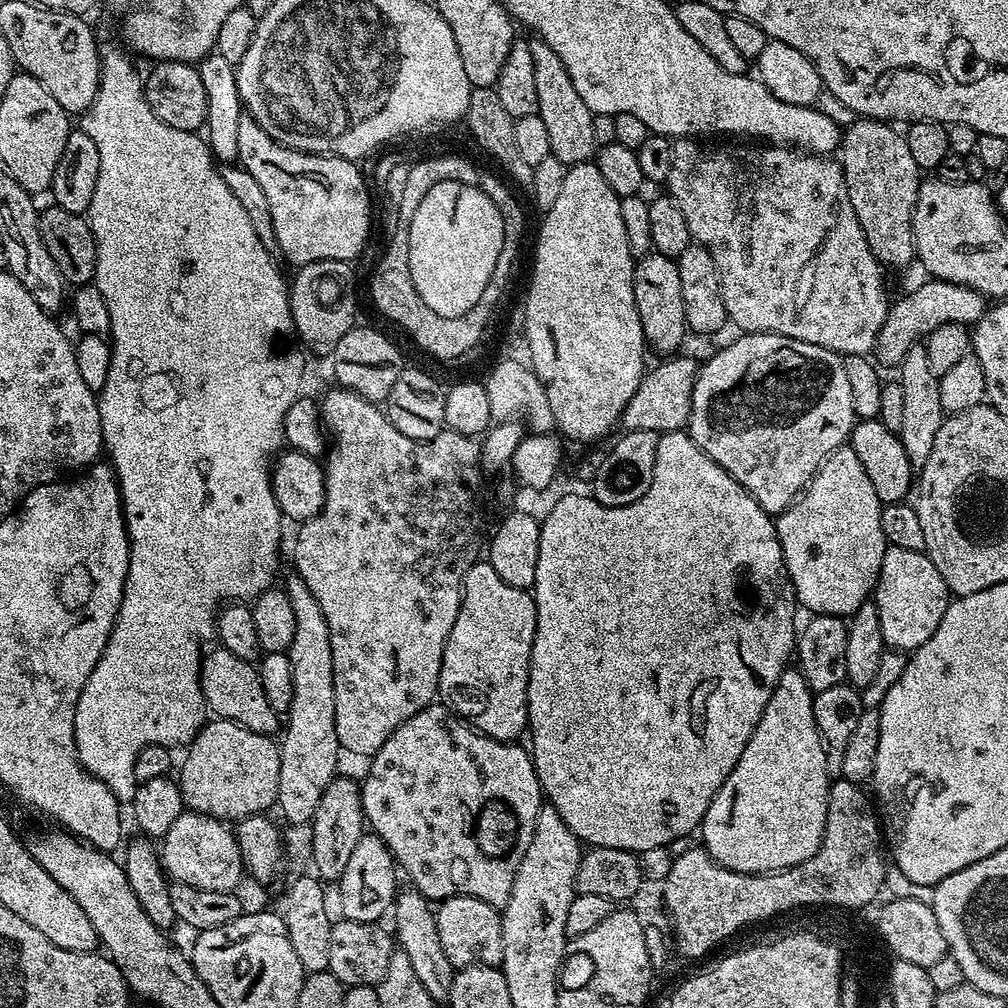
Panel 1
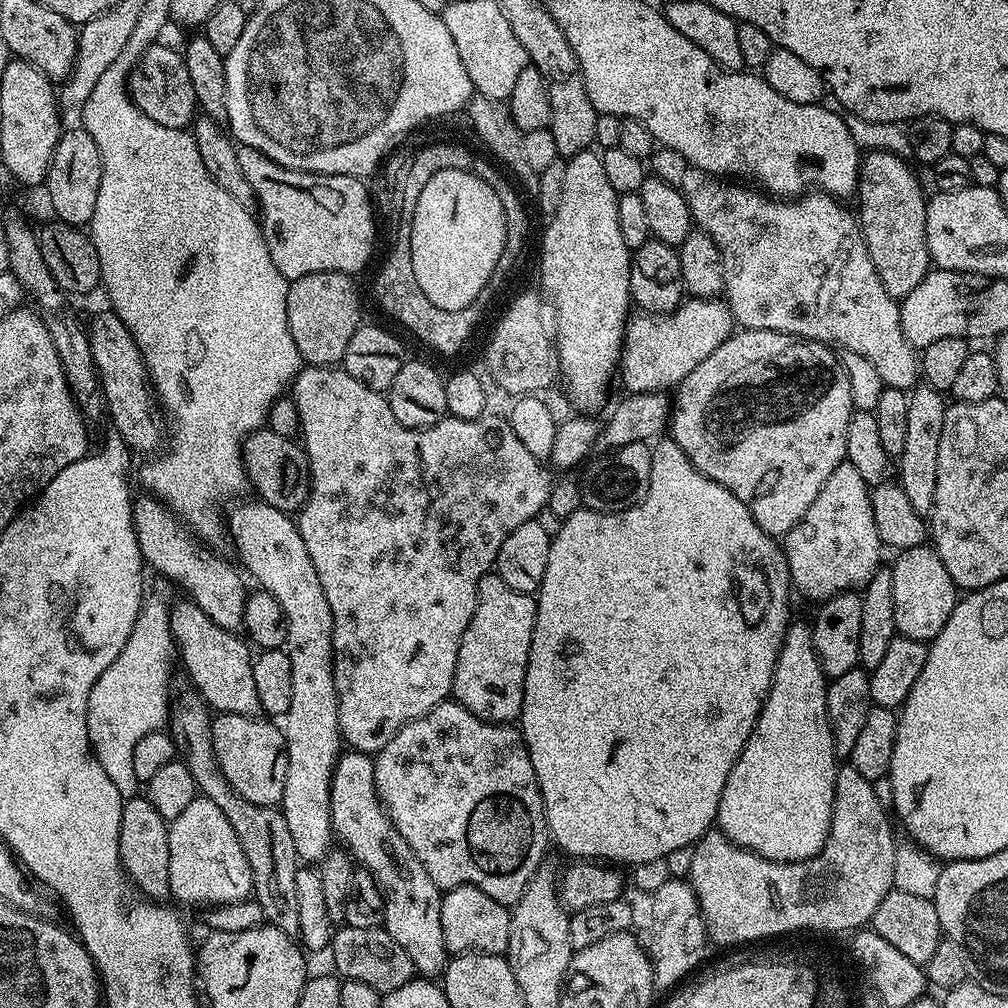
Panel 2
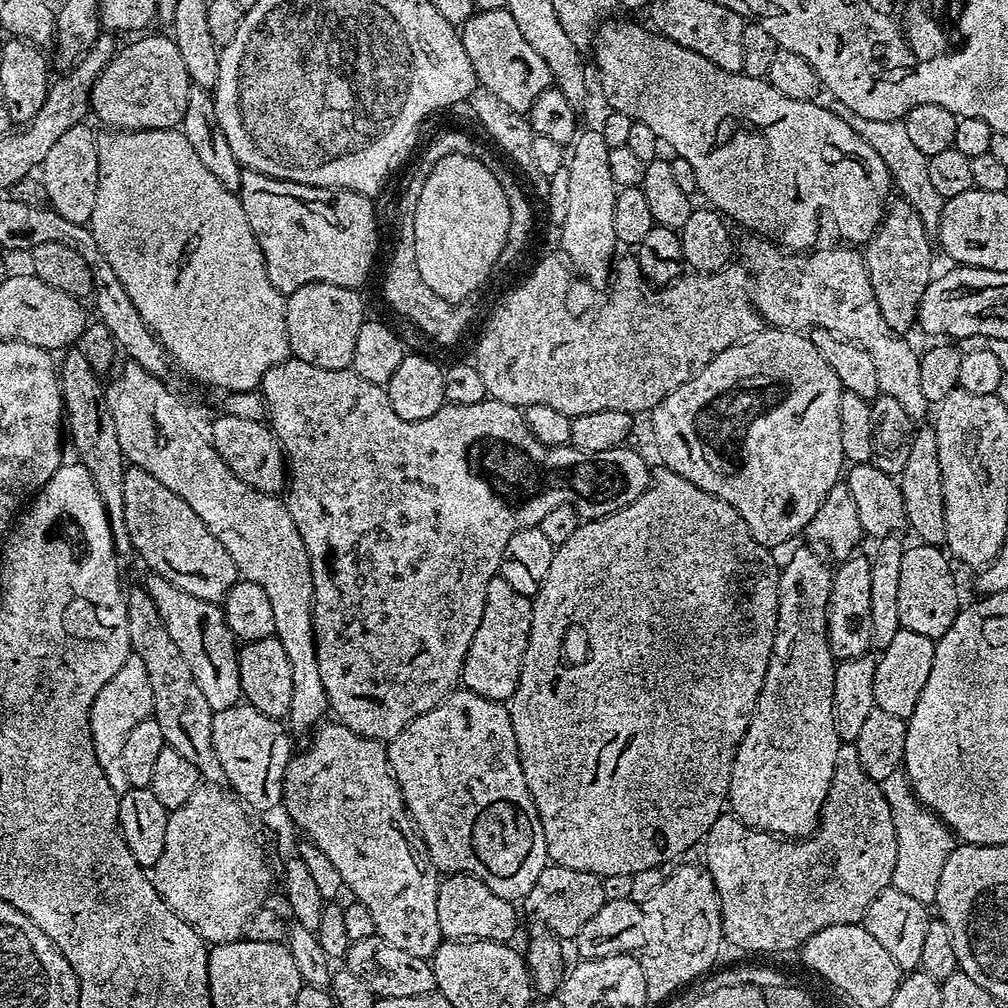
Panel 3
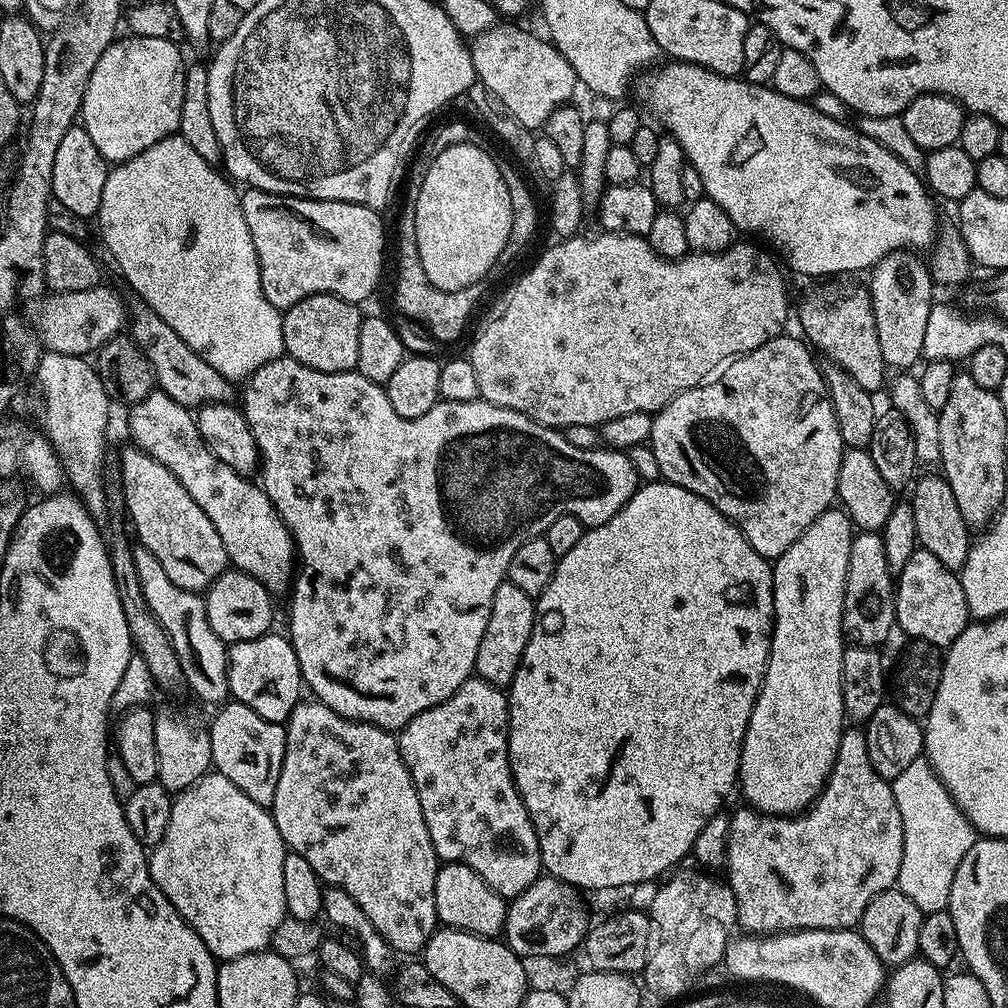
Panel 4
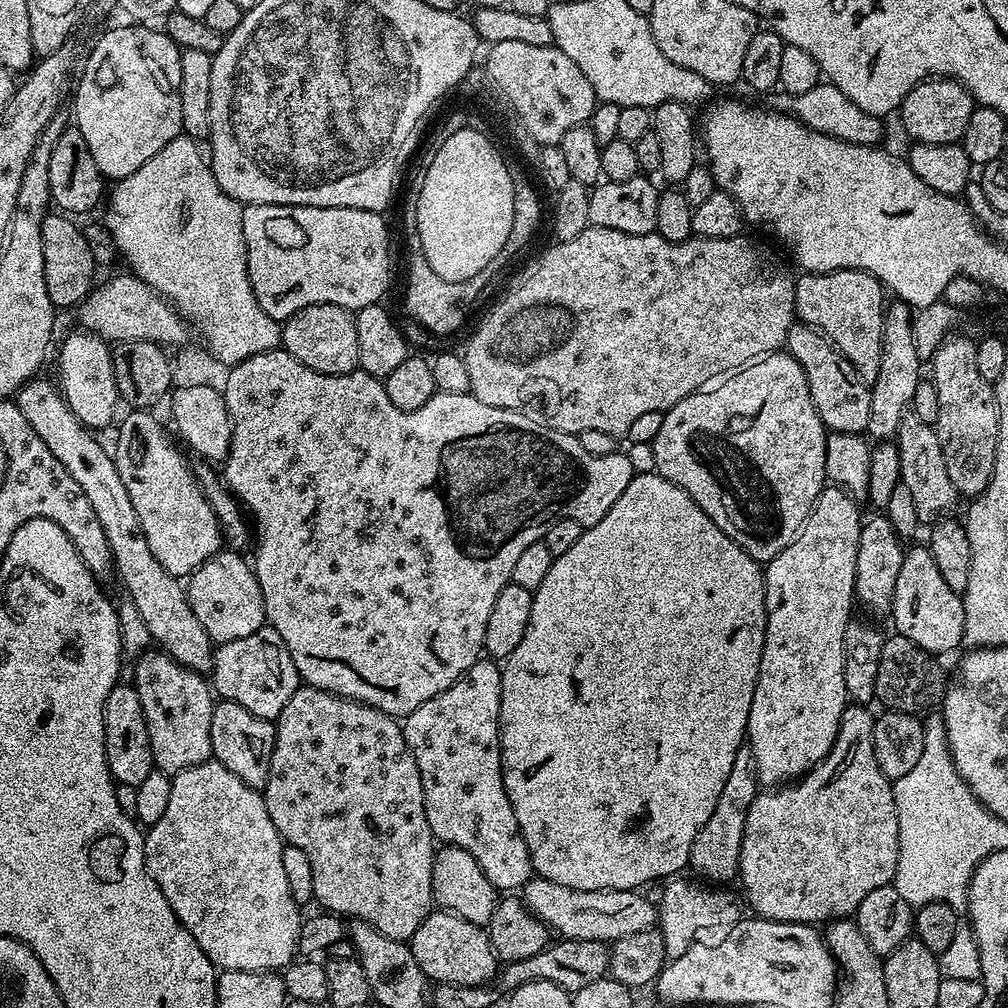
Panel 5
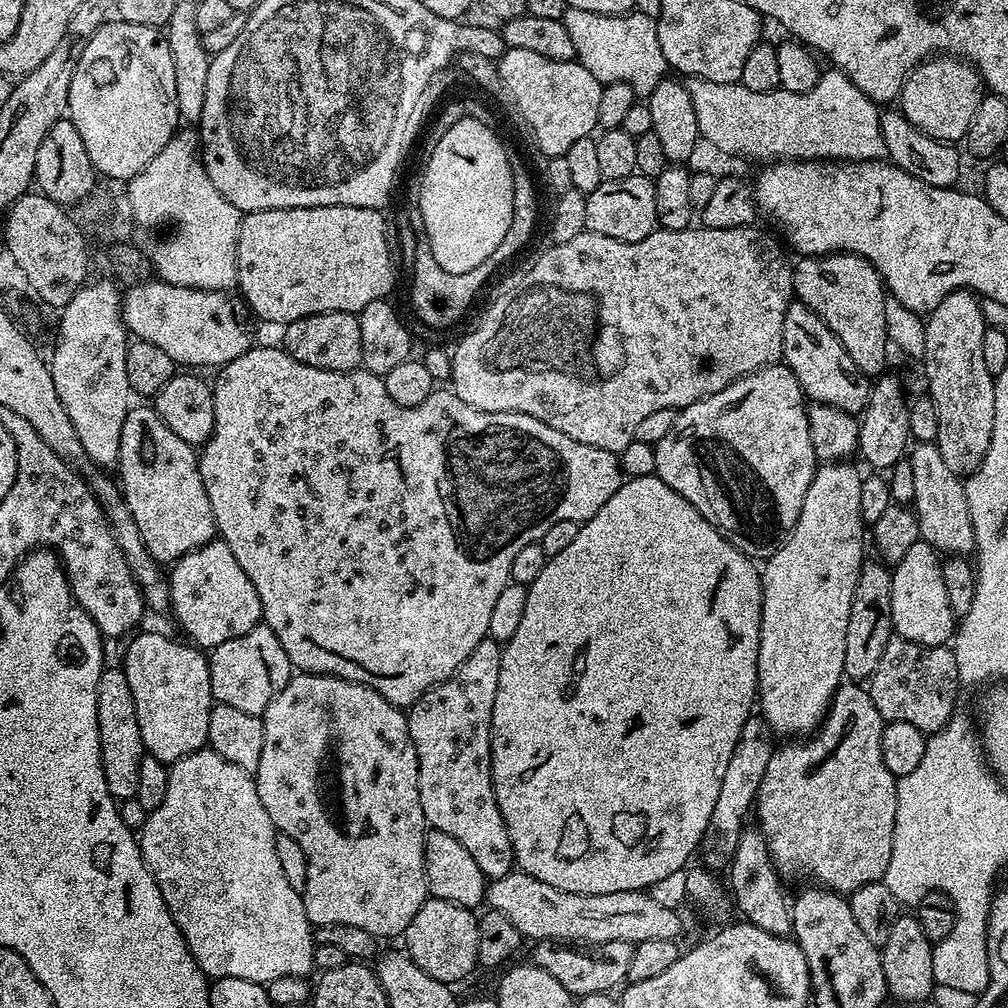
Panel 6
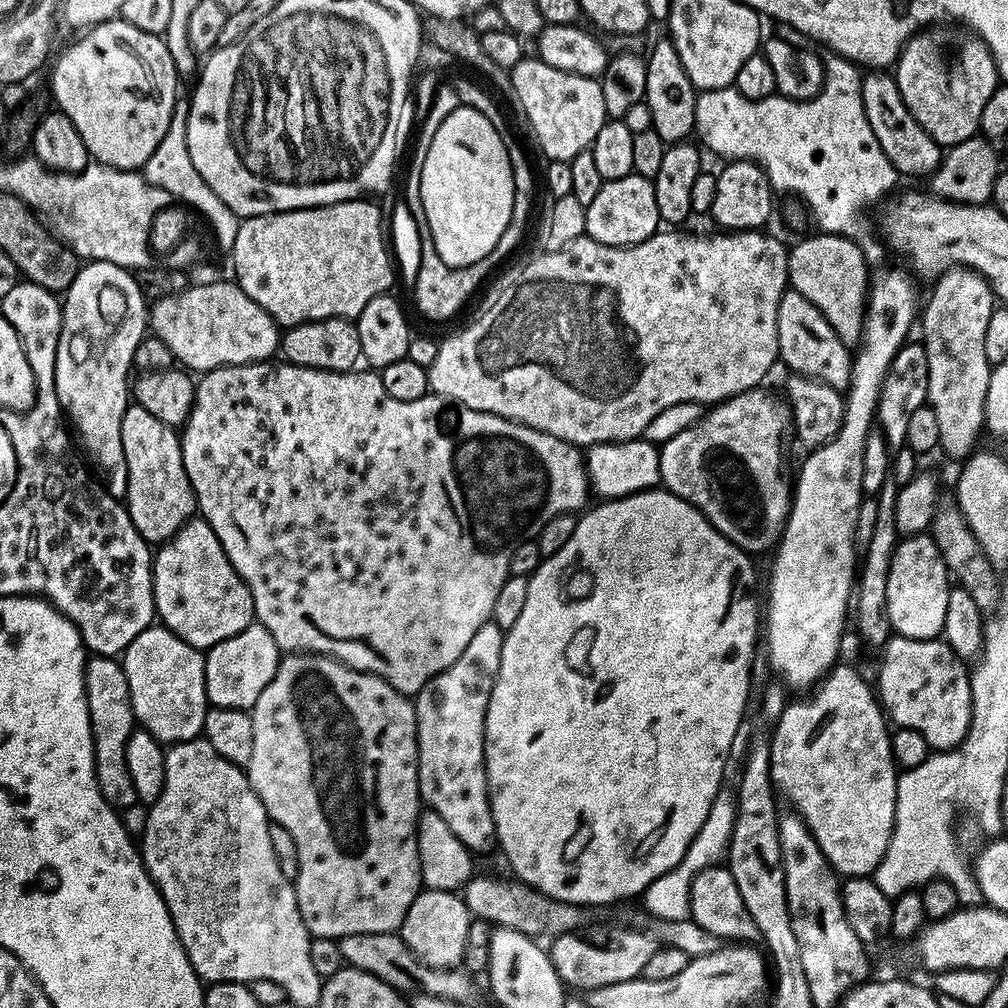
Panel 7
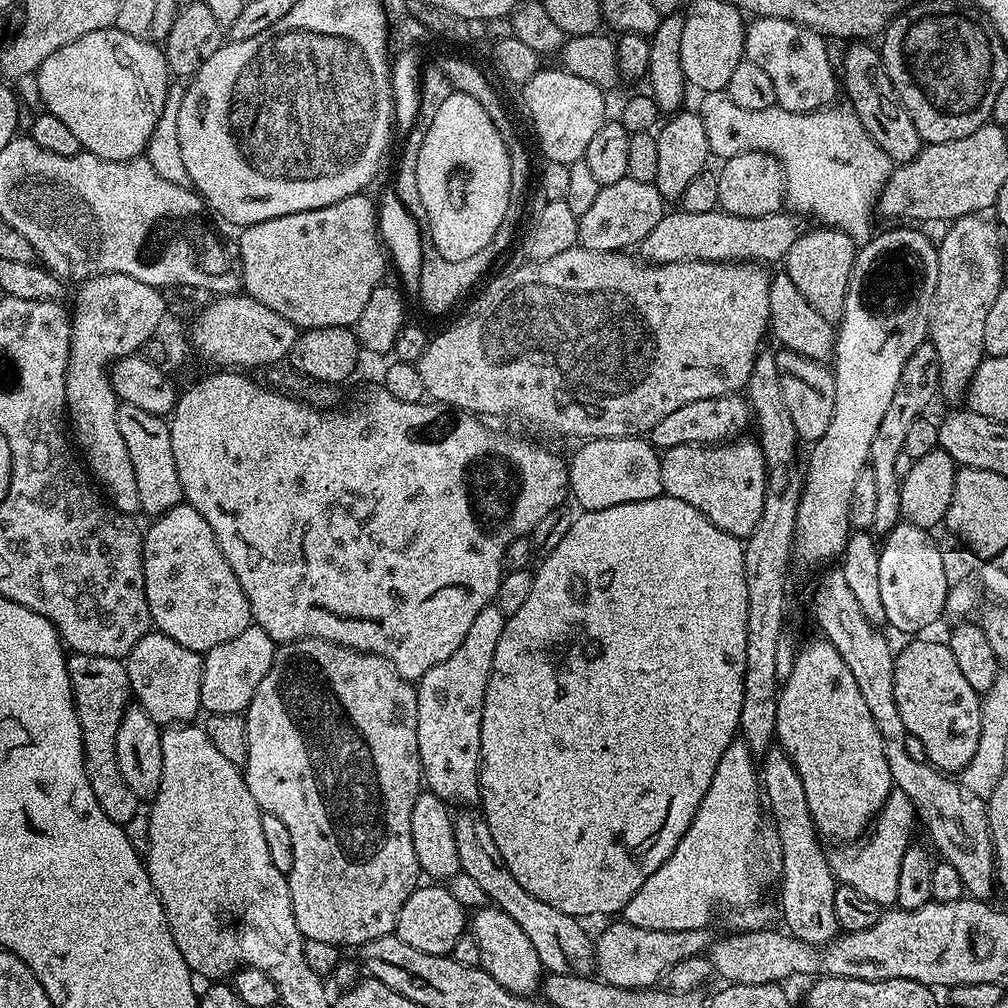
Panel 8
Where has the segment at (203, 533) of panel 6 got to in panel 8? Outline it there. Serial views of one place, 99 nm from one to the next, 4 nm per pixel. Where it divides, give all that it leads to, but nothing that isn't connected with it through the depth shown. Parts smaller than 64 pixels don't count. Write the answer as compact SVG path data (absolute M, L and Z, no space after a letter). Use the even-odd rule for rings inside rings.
M121 403L118 407L118 430L126 451L134 466L134 479L138 481L138 502L140 512L155 518L169 512L175 504L184 500L182 482L178 482L178 466L174 466L174 450L170 447L169 421L163 416L155 416L139 406Z

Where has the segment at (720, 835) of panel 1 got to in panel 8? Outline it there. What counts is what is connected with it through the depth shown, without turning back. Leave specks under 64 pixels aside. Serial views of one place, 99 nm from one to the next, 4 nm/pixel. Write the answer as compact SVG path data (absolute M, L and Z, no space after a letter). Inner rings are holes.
M900 227L904 228L892 228L889 232L877 231L872 239L857 251L856 261L848 279L848 293L842 310L842 318L838 321L836 328L836 351L834 363L831 365L832 377L834 378L834 418L830 418L830 427L826 430L826 434L822 434L822 438L818 438L811 445L812 453L809 456L807 453L804 489L800 495L798 518L796 519L794 552L799 559L801 556L808 564L820 564L823 560L835 561L839 557L840 551L846 546L850 535L848 515L850 514L850 498L854 494L854 482L858 482L858 474L862 474L862 470L869 467L870 445L874 442L874 434L878 431L878 425L882 423L882 418L890 406L890 398L894 398L894 390L898 390L898 378L902 378L902 366L906 366L906 358L910 358L910 354L914 354L914 350L918 350L918 346L929 339L928 327L934 306L934 290L938 290L938 258L940 254L934 240L931 240L926 233L919 232L916 229L919 227Z

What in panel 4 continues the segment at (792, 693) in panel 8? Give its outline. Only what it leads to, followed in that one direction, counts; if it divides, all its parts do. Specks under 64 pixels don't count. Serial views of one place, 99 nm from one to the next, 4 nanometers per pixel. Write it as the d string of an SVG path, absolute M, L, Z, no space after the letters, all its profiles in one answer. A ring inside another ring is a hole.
M860 726L845 727L844 736L840 739L836 761L828 776L823 792L812 801L811 805L799 814L791 816L769 816L766 812L757 812L751 807L743 806L732 814L728 825L728 859L726 861L726 883L732 888L737 900L737 921L739 927L748 934L771 934L773 932L799 932L802 928L838 928L852 930L859 925L866 906L878 894L897 887L902 866L902 850L904 849L904 823L898 810L898 802L894 802L894 794L889 781L879 776L871 765L865 729Z

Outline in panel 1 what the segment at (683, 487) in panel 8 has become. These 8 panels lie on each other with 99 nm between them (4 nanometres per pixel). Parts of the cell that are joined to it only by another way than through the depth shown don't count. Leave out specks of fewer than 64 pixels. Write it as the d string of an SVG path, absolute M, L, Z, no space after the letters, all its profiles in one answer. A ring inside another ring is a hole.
M750 332L737 335L733 344L720 348L705 364L699 365L692 391L692 405L690 406L690 418L686 429L692 441L703 450L726 474L735 478L746 491L752 495L769 514L779 514L792 505L797 496L808 487L808 483L815 476L816 471L822 467L824 460L831 452L845 447L846 441L851 437L854 425L858 417L854 410L854 402L850 398L850 382L846 378L843 359L838 352L831 352L822 346L814 346L810 342L802 342L794 338L779 336L773 332Z

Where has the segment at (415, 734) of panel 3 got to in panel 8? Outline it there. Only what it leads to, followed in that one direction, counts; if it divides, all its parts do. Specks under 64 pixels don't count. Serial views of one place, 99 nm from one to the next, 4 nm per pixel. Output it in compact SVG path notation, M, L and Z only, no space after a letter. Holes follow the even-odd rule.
M495 602L486 605L478 618L474 618L466 638L462 638L462 646L458 646L446 662L430 666L415 685L422 780L427 791L450 806L472 806L480 799L482 706L486 702L494 650L498 650L505 619L504 611Z

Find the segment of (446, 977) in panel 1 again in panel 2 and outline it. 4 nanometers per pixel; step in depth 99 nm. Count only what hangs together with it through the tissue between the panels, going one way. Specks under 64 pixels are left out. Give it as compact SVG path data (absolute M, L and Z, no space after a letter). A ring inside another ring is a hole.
M348 750L336 761L336 768L332 771L332 784L328 787L330 800L330 814L332 815L332 830L337 841L340 840L343 851L357 865L361 864L363 871L371 879L375 880L380 893L384 895L384 911L382 913L382 927L387 931L394 941L398 942L402 950L410 956L415 971L424 978L436 978L443 973L449 959L450 953L446 942L442 938L442 906L440 898L441 889L437 888L430 874L426 874L426 866L418 862L414 850L398 834L393 826L380 795L376 793L374 782L374 760L367 752Z

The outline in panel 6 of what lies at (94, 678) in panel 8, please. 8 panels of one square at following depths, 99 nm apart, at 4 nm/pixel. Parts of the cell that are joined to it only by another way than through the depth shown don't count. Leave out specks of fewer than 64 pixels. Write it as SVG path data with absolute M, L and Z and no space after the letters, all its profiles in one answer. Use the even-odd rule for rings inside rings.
M105 667L98 678L98 738L102 774L106 774L106 786L117 802L135 800L138 794L138 766L145 756L142 730L138 730L138 710L134 706L134 694L130 694L130 682L126 682L123 667Z

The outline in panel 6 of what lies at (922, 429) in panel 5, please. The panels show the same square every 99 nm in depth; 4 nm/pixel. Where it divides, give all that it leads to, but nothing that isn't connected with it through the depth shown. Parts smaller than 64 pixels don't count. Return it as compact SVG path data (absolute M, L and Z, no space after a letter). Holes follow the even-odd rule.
M935 443L911 445L906 456L914 474L914 498L911 507L918 518L920 539L941 554L968 558L976 551L974 522L966 502L966 490L961 473L950 470Z

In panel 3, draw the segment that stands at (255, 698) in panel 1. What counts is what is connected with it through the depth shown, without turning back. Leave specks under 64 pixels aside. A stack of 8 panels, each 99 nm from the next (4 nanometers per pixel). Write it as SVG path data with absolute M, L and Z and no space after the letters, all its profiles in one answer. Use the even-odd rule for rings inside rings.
M155 574L149 577L146 587L150 598L154 598L154 606L158 606L166 630L170 630L170 638L174 638L182 658L186 658L194 674L194 682L198 682L213 712L241 703L238 641L224 621L223 607L202 598L194 598L194 594L186 594L186 590L178 590L178 586L166 582L166 578Z

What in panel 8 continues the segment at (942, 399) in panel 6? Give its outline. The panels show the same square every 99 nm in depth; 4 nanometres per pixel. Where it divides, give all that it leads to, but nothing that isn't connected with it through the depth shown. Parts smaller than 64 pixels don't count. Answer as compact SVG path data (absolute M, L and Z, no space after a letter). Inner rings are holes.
M984 214L960 216L947 225L944 237L938 240L938 290L934 290L934 306L928 334L934 350L938 350L938 366L940 367L940 396L948 400L965 399L968 384L974 378L981 360L984 359L984 343L982 342L982 322L986 322L986 314L990 310L994 298L998 298L998 290L1005 287L1004 260L1000 257L1001 229L995 219Z

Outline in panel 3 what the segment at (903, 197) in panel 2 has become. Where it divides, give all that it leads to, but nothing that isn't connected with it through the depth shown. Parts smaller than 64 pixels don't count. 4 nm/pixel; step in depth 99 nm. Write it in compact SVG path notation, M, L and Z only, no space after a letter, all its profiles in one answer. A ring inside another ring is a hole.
M895 200L885 207L884 217L880 219L874 235L867 240L863 253L870 286L874 286L874 296L878 298L882 318L886 318L886 326L904 334L908 327L916 324L916 307L933 278L934 269L932 244L928 241L930 232L924 228L922 219L908 200Z

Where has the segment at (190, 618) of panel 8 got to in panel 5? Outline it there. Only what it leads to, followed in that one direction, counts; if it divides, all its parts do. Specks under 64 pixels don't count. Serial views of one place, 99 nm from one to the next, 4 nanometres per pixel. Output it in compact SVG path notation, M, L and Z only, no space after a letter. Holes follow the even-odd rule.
M221 550L186 580L188 604L194 610L194 618L202 622L202 630L206 630L216 646L234 642L234 638L247 638L266 624L260 577L240 555L236 550Z

